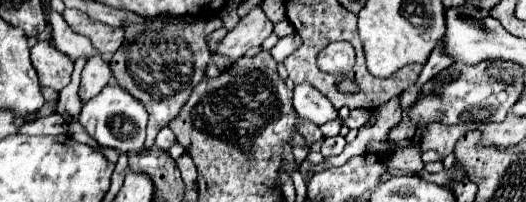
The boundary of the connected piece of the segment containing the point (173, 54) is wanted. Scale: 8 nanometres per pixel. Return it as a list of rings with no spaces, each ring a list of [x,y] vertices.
[[[218,16],[196,20],[190,26],[166,24],[162,20],[152,20],[146,24],[124,24],[126,40],[112,56],[112,76],[122,84],[134,98],[138,98],[148,114],[148,138],[146,148],[154,146],[154,138],[162,126],[168,126],[172,118],[178,116],[180,108],[190,98],[194,86],[206,78],[206,68],[210,60],[210,50],[206,48],[206,36],[222,28]]]

